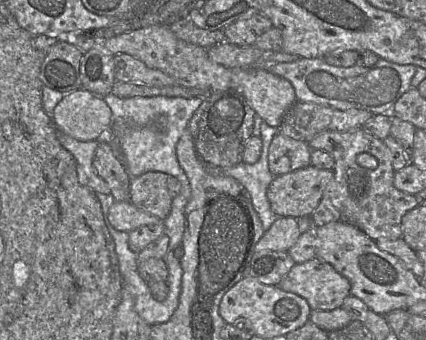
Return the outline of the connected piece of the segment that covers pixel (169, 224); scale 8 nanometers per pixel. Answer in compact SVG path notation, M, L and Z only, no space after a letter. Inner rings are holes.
M113 94L103 97L112 111L112 124L110 133L113 144L122 158L130 176L137 177L147 172L162 172L176 177L181 183L178 196L172 199L170 214L163 221L164 234L169 237L168 250L173 251L180 246L185 230L185 208L191 197L189 180L181 168L176 154L177 143L188 123L203 103L201 97L183 98L168 96L130 97L121 98ZM161 119L162 127L152 128L152 122Z

